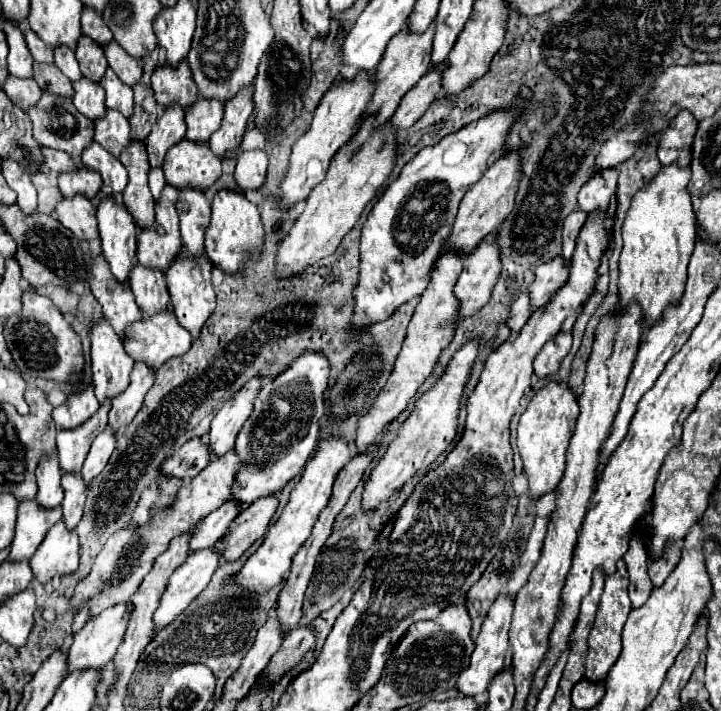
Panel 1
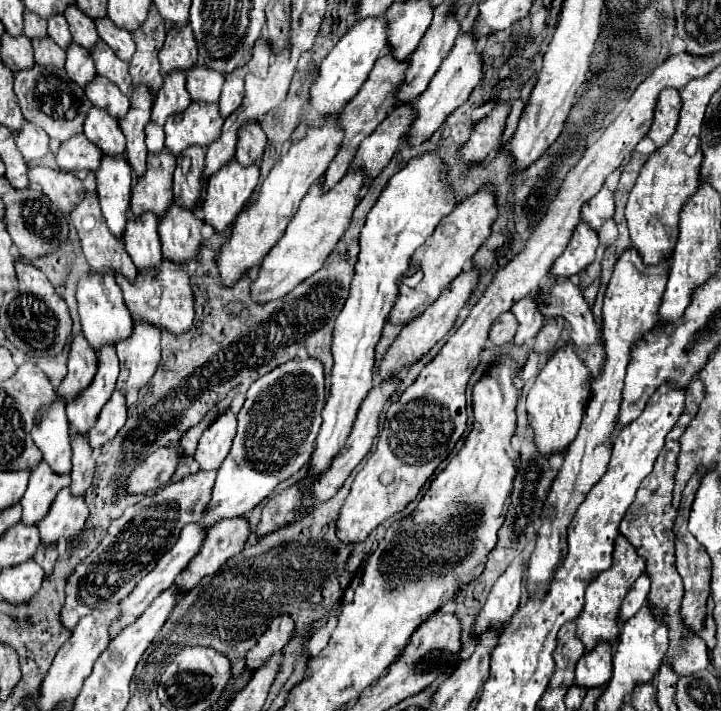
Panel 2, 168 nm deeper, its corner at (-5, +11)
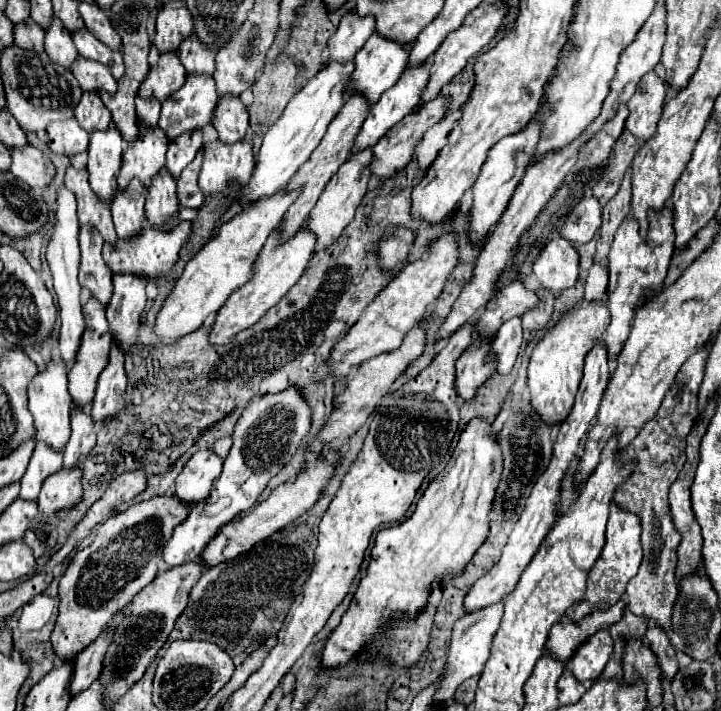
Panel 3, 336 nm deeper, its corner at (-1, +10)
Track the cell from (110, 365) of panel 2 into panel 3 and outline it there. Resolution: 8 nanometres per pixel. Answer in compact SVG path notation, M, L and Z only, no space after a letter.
M89 297L83 303L83 317L85 317L85 333L81 335L77 361L69 369L69 393L75 405L89 405L93 401L95 385L101 371L105 369L105 361L109 359L109 345L111 345L111 331L105 319L105 305L101 305L95 297Z

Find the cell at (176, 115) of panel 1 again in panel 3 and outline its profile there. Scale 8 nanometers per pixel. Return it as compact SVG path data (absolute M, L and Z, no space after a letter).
M163 53L155 67L149 67L145 81L141 83L139 95L143 99L165 101L171 93L181 89L185 83L185 67L181 65L177 53Z

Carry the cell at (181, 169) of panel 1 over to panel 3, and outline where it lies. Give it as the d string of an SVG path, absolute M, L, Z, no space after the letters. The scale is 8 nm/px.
M187 77L185 85L161 103L159 127L169 139L209 125L217 105L217 91L213 77Z

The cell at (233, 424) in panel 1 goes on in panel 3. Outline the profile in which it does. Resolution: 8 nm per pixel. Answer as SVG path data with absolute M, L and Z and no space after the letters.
M209 449L197 451L175 479L175 497L185 503L199 503L209 497L213 481L221 475L223 461Z

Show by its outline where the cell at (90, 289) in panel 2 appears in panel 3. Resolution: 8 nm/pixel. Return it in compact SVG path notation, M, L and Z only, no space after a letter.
M83 225L79 231L81 243L81 269L79 269L79 283L101 303L109 303L113 293L113 283L109 273L109 265L101 257L103 237L91 225Z

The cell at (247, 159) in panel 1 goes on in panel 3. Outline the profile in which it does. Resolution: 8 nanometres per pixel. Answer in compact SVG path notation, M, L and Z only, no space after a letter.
M219 97L217 113L213 113L213 127L223 143L235 143L245 137L249 127L247 107L239 97Z

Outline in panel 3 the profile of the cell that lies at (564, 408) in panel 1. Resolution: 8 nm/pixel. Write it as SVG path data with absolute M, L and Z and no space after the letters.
M595 301L587 305L573 305L563 313L563 317L549 329L535 345L529 361L529 391L531 405L545 423L557 423L565 419L573 407L579 381L583 377L583 359L589 349L603 339L603 333L609 325L609 309L597 305Z

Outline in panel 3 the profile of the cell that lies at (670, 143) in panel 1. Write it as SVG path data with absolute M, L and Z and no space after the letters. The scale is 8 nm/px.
M649 71L637 85L637 91L629 99L629 117L625 121L625 129L629 129L635 137L647 141L657 131L657 121L661 117L665 103L665 83L655 73Z

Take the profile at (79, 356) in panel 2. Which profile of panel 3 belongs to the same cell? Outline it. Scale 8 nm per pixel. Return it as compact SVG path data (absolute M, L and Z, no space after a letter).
M59 187L57 191L57 209L55 209L55 225L51 233L51 241L47 245L45 255L49 269L53 273L53 287L57 293L57 305L59 305L59 317L61 317L61 333L59 333L59 345L61 345L61 359L67 365L75 363L77 347L81 343L81 333L85 329L85 317L81 311L81 285L77 281L79 273L79 221L77 221L77 203L69 189Z

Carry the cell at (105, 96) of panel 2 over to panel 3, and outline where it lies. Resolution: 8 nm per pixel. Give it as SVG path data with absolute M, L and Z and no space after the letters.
M79 55L77 61L73 61L73 65L69 69L75 75L75 79L79 81L83 91L101 91L103 89L111 95L117 91L117 81L109 73L109 67L105 67L97 61L89 61Z

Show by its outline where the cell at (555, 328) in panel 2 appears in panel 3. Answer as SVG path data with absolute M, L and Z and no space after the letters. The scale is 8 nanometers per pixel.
M537 289L537 293L541 293L541 301L537 303L537 309L529 309L529 313L521 315L523 321L523 329L525 331L539 331L547 325L547 321L551 319L551 311L553 311L553 301L555 301L555 293L551 289Z

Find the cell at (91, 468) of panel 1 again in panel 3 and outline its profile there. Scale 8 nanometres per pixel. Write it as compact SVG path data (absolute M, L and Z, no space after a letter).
M111 339L111 351L109 351L109 363L101 371L101 379L97 381L95 397L93 397L93 419L95 423L101 423L105 419L115 417L115 413L123 411L123 395L127 387L127 377L123 369L123 351L119 347L119 341Z

